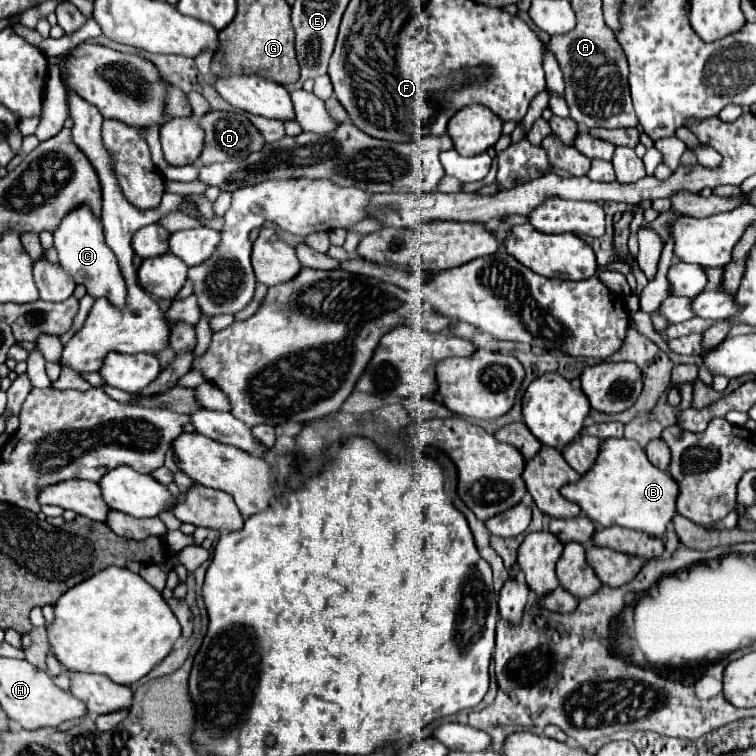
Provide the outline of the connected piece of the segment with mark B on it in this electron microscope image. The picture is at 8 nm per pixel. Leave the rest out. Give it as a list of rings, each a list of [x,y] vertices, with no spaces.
[[[608,439],[600,445],[600,457],[596,465],[578,483],[570,483],[560,493],[578,503],[580,509],[598,527],[628,527],[650,537],[666,537],[666,527],[676,515],[676,497],[680,495],[680,485],[670,473],[654,467],[646,451],[630,439]]]

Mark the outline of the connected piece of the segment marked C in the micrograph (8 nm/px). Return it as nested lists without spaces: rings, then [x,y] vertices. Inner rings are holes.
[[[88,205],[74,207],[62,217],[60,225],[54,229],[54,247],[58,249],[60,265],[74,277],[76,283],[86,285],[92,297],[108,297],[118,307],[124,303],[126,297],[124,277],[120,273],[114,253],[104,241],[102,219],[96,217]]]

